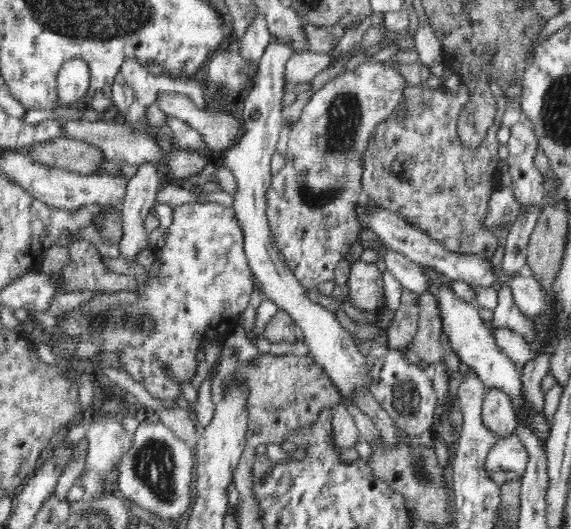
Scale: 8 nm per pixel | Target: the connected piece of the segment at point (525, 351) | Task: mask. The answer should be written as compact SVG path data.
M486 321L485 324L489 327L491 335L494 336L499 351L507 355L517 366L524 366L525 363L529 363L537 357L537 353L531 349L531 344L517 333L517 330L513 331L507 327L495 328L491 321Z

